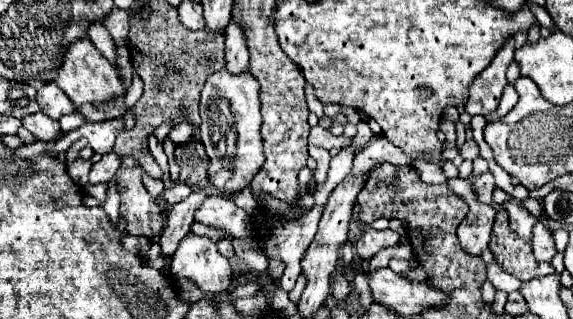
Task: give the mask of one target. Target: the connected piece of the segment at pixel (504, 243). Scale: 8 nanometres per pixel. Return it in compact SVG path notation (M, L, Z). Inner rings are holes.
M505 210L497 212L489 250L493 252L497 264L505 272L509 272L511 276L515 276L523 282L555 272L555 268L549 262L535 260L531 244L527 240L519 240L519 236L515 236L515 232L511 232Z

